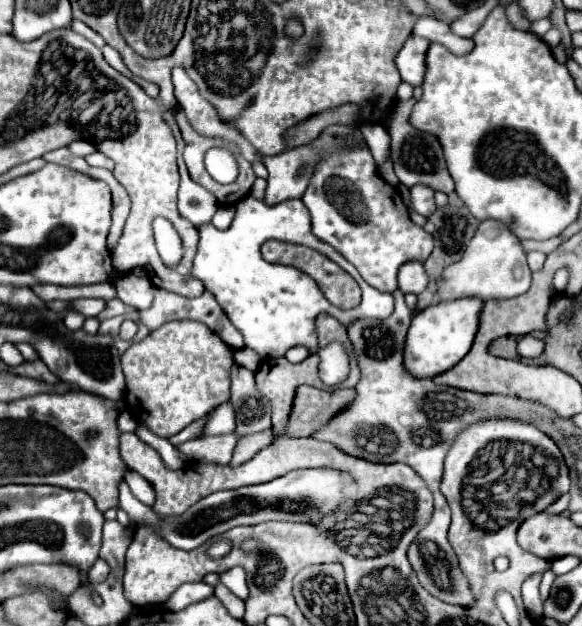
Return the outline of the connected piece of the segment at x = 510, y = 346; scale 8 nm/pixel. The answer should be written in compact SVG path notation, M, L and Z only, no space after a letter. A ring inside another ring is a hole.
M502 336L502 338L494 340L494 342L490 342L488 352L494 354L494 356L500 356L500 358L518 358L516 338L514 336Z

